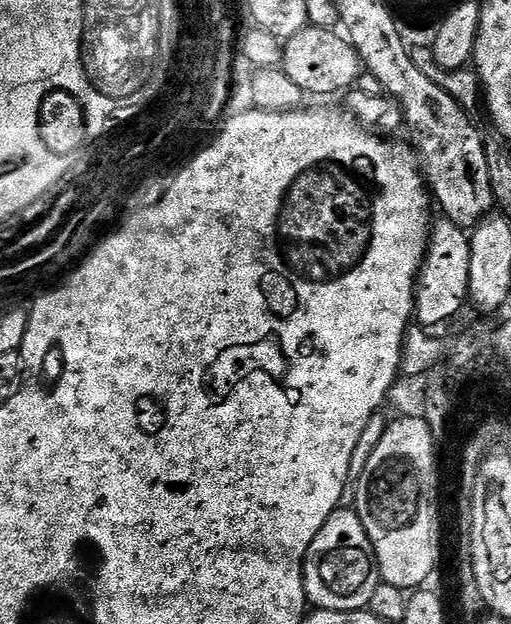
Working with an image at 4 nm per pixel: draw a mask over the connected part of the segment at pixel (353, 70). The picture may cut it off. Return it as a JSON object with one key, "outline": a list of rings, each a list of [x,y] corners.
{"outline":[[[305,27],[283,44],[284,74],[308,97],[327,96],[330,92],[350,89],[361,75],[361,61],[355,49],[338,31]]]}

